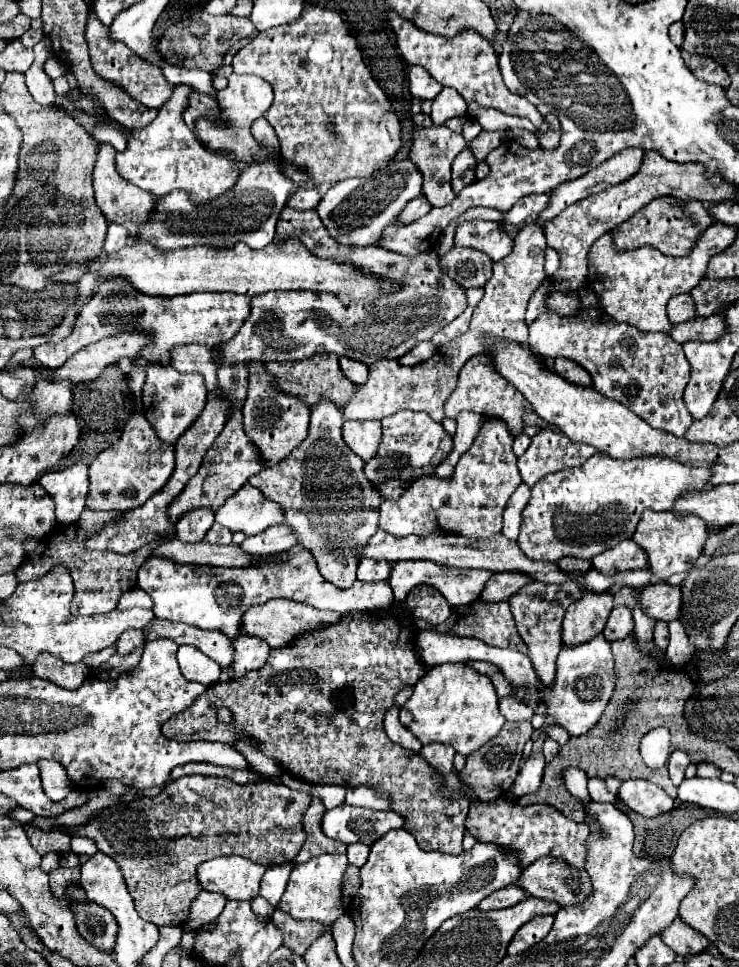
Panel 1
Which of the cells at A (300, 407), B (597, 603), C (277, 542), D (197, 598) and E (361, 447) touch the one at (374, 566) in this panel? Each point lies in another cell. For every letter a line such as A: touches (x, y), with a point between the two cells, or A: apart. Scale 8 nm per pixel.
A: apart
B: apart
C: apart
D: touches (372, 582)
E: apart

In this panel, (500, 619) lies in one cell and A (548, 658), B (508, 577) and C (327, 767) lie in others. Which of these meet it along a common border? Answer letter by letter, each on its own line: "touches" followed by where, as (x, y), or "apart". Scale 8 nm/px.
A: touches (516, 627)
B: touches (491, 602)
C: touches (429, 623)

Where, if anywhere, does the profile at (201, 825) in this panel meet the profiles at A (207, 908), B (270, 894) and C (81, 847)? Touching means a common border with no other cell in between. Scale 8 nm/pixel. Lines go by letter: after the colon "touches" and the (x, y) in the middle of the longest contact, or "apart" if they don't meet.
A: touches (190, 908)
B: touches (280, 864)
C: touches (88, 837)

